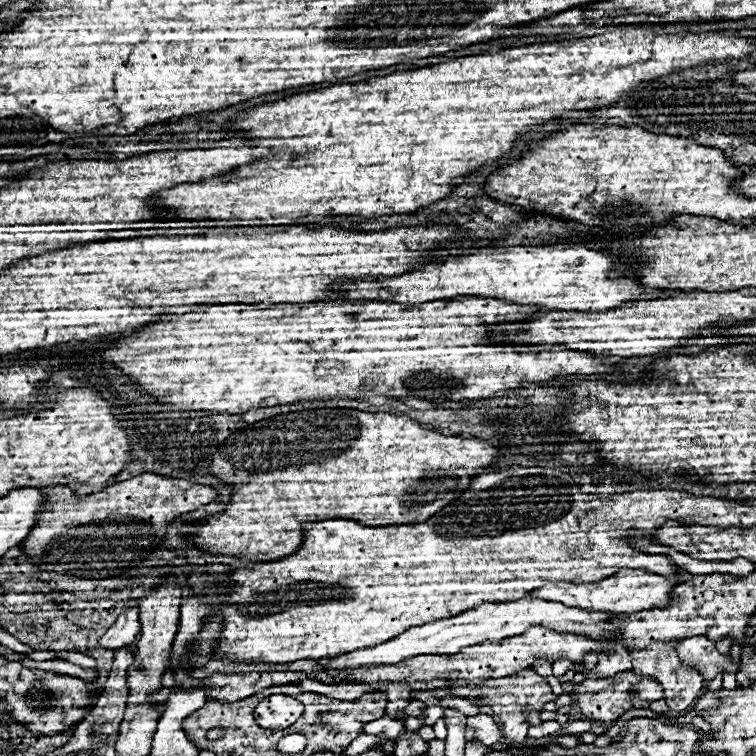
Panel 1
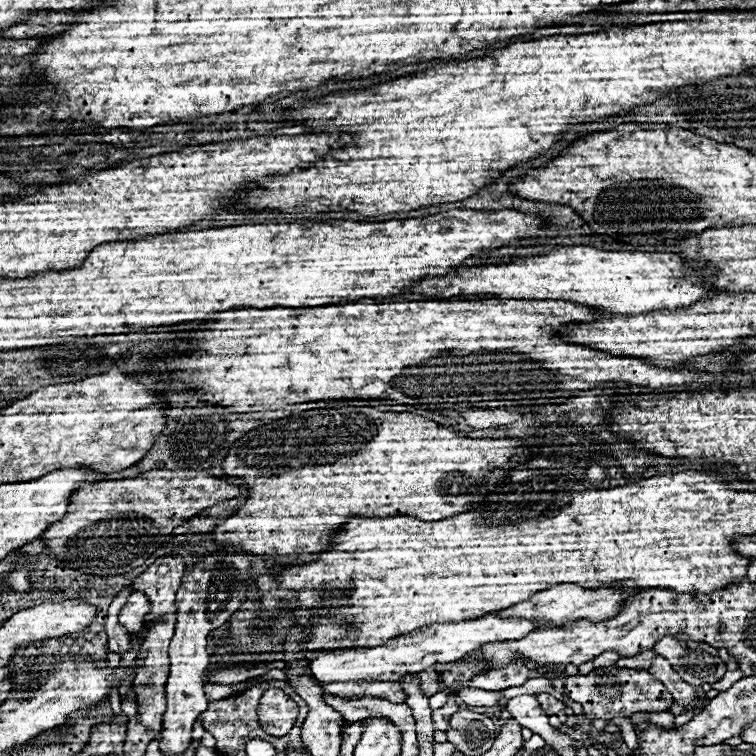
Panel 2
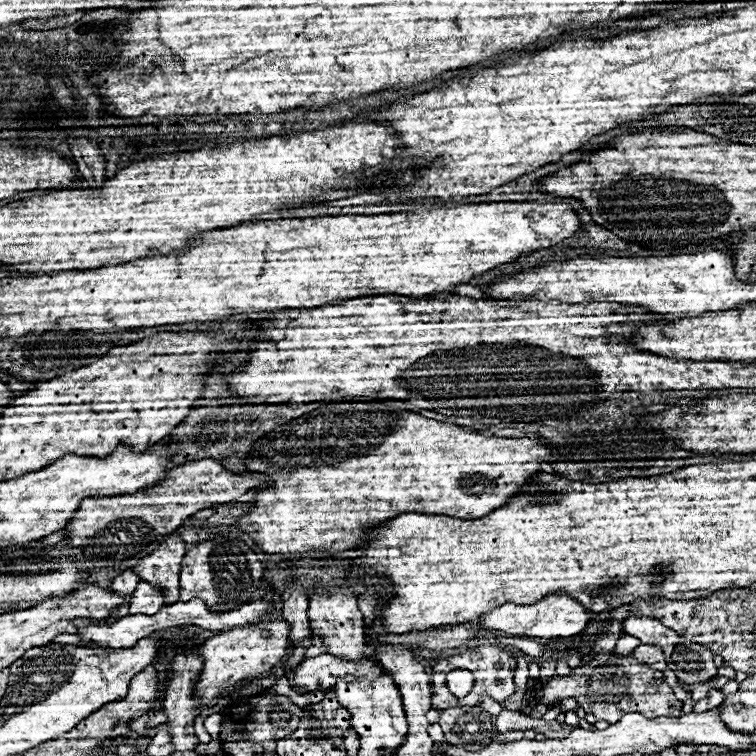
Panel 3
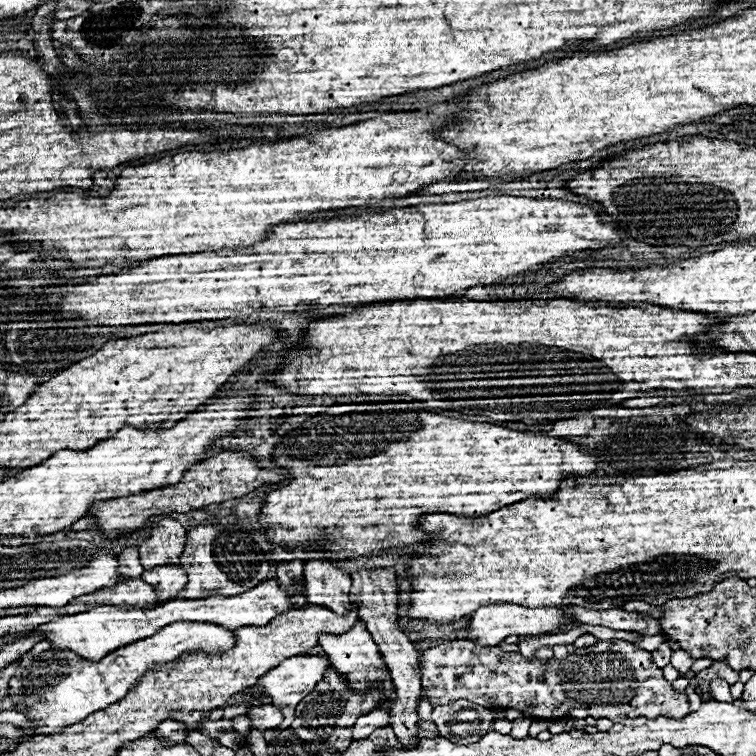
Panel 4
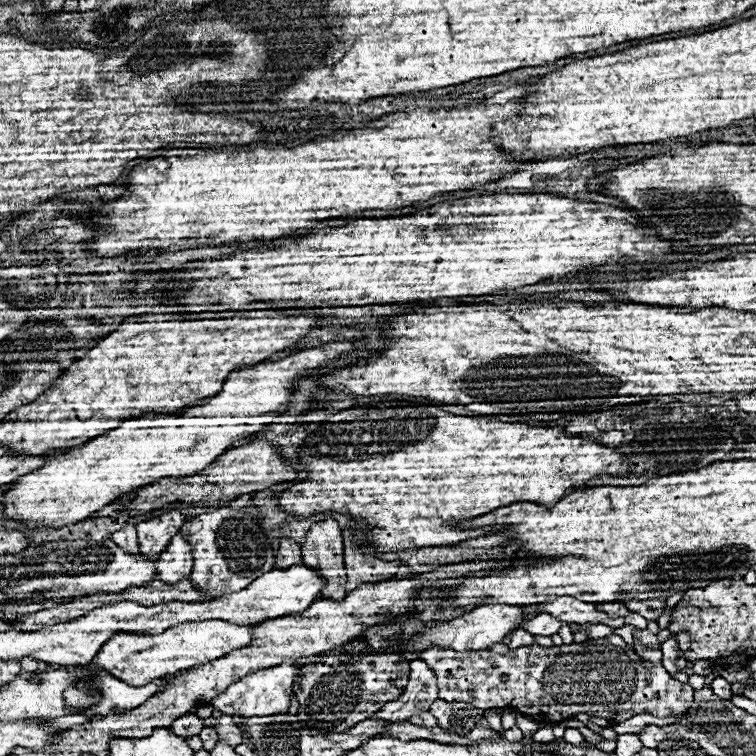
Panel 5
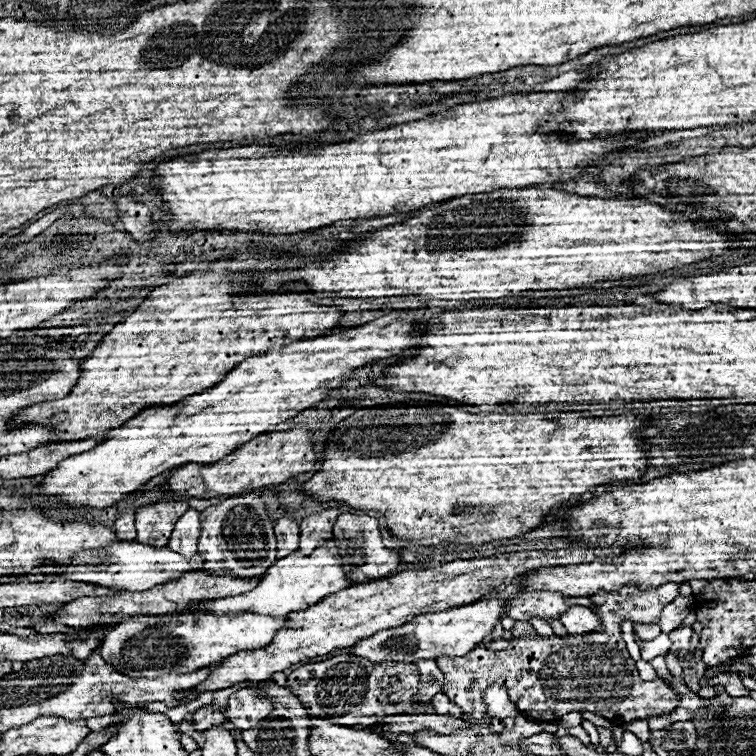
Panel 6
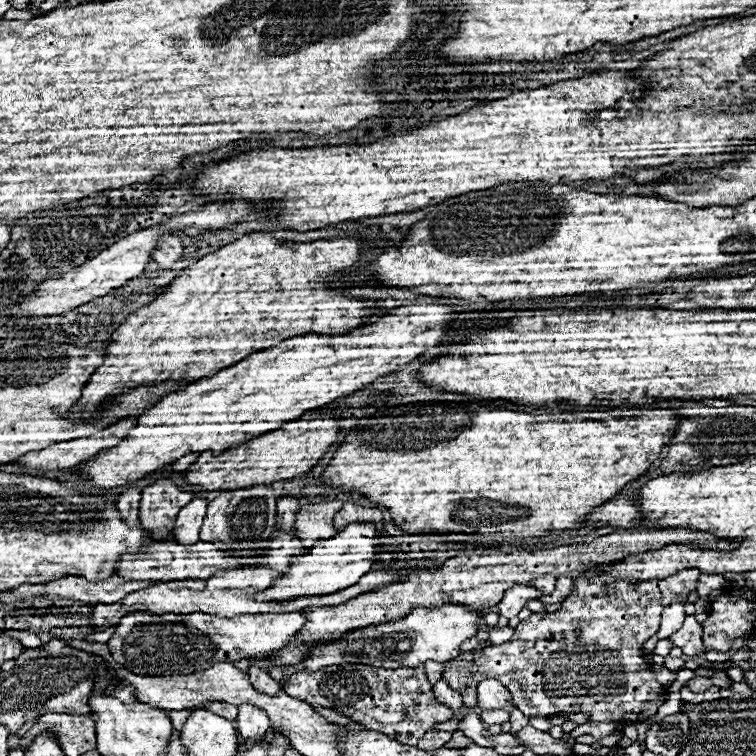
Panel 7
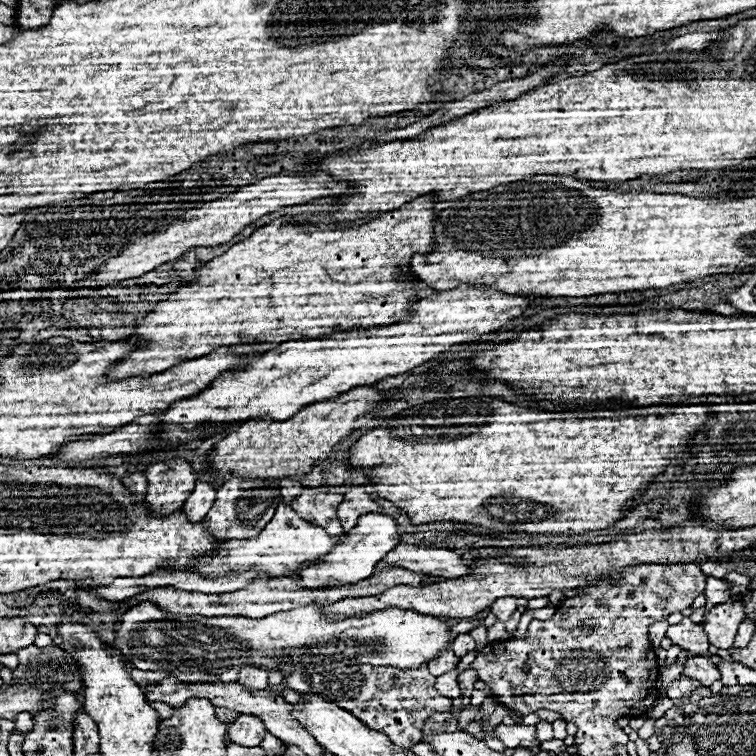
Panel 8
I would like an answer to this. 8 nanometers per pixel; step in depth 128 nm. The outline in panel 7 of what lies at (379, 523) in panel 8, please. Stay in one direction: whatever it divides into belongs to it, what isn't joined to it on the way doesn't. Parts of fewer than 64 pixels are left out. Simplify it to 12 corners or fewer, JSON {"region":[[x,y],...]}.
{"region":[[348,524],[254,600],[324,596],[372,570],[384,534]]}

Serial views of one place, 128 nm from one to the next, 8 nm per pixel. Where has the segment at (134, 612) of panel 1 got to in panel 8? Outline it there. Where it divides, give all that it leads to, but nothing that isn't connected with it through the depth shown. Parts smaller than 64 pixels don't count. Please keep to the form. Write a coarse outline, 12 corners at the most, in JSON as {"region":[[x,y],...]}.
{"region":[[198,480],[182,506],[188,520],[198,522],[212,508],[216,488]]}

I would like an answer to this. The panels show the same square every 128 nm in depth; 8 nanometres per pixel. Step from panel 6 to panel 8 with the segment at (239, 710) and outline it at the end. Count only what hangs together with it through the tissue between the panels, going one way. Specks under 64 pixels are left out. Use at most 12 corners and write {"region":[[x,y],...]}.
{"region":[[256,716],[236,718],[228,728],[230,742],[260,746],[266,728]]}

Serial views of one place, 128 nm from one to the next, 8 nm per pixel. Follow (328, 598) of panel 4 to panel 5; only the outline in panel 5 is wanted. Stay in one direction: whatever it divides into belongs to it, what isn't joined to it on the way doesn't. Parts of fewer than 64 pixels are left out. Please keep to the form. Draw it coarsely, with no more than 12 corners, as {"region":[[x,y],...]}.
{"region":[[316,522],[302,542],[302,562],[326,576],[322,598],[346,594],[342,528]]}

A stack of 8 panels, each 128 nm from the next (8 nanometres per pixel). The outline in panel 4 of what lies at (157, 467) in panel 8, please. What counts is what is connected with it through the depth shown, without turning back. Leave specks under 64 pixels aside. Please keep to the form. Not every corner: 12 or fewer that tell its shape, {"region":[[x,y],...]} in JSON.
{"region":[[162,518],[140,544],[144,568],[178,564],[186,530]]}

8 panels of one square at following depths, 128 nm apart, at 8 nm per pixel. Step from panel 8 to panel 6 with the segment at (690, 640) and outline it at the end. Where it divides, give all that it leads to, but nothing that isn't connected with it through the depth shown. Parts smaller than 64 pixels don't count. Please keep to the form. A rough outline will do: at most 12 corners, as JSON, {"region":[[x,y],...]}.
{"region":[[692,626],[670,632],[672,652],[680,658],[690,654]]}

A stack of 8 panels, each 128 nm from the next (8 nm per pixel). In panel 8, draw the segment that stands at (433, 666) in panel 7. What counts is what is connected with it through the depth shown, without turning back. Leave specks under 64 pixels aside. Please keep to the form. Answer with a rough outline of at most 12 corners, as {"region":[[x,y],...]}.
{"region":[[444,650],[428,662],[434,676],[454,670],[460,658]]}

